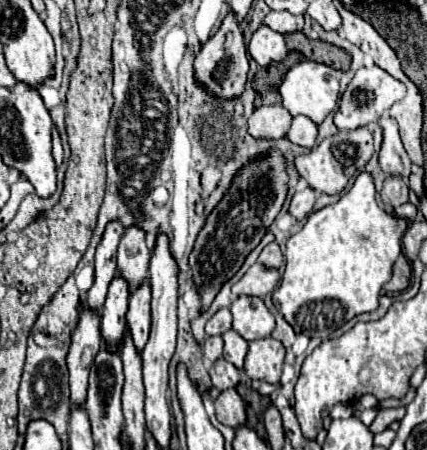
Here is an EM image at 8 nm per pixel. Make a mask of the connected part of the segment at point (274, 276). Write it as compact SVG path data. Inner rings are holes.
M255 263L249 267L249 271L243 275L243 279L233 285L233 293L265 297L267 293L273 293L277 281L279 281L279 273L275 269L267 269L265 265Z

